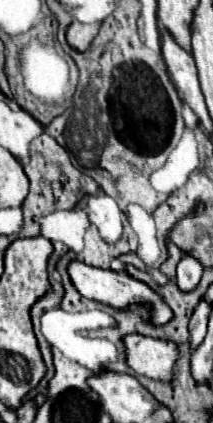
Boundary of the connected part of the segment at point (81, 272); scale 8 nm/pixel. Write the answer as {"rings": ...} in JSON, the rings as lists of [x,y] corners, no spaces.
{"rings":[[[71,262],[69,264],[69,276],[71,276],[75,288],[81,292],[81,296],[85,296],[89,300],[103,302],[103,304],[113,306],[117,310],[127,310],[129,304],[147,306],[149,320],[155,326],[163,326],[163,324],[167,324],[173,318],[173,310],[163,302],[163,298],[157,292],[153,292],[147,284],[143,284],[143,282],[131,278],[131,276],[125,276],[125,274],[119,274],[119,272],[113,272],[113,270],[93,268],[93,266],[87,266],[83,262]]]}

